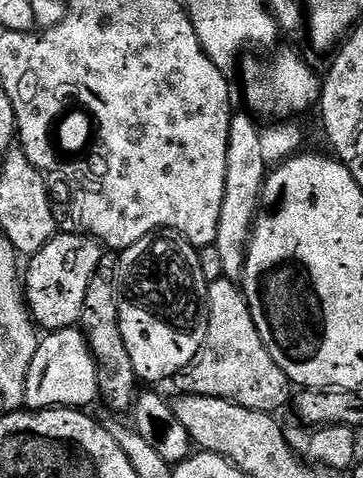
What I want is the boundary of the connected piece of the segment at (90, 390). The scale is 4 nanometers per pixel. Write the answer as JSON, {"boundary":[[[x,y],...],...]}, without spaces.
{"boundary":[[[82,329],[52,330],[40,341],[37,356],[29,364],[29,380],[25,380],[25,403],[32,410],[53,410],[56,408],[87,408],[91,401],[99,398],[97,364]]]}

